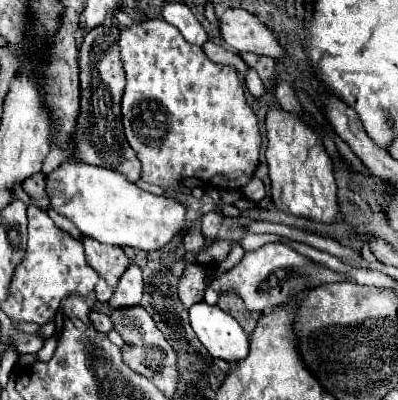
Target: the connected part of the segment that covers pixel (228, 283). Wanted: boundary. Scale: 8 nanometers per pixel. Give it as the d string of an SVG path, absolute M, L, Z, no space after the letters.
M264 244L258 250L246 252L244 258L234 268L218 274L210 282L210 286L204 294L204 300L208 304L216 304L224 292L232 290L234 294L238 294L244 300L244 304L250 312L264 314L264 312L270 312L274 306L286 302L292 294L304 290L306 286L310 288L310 286L318 286L322 282L342 282L342 280L346 280L346 278L328 270L322 264L314 264L312 260L300 256L298 252L294 252L292 248L288 248L284 244Z

